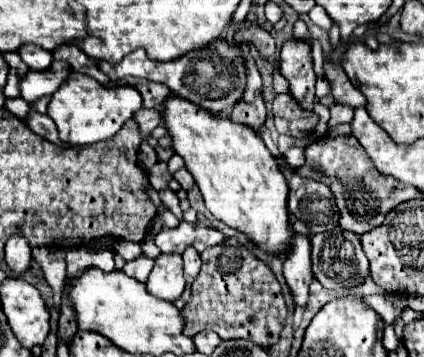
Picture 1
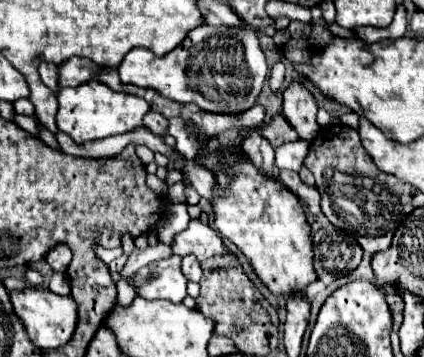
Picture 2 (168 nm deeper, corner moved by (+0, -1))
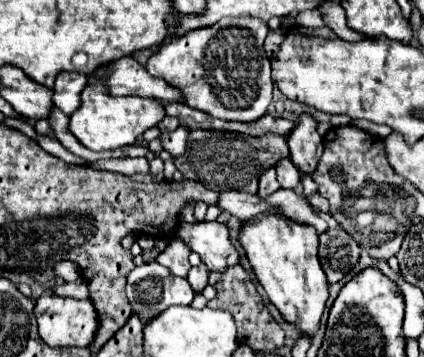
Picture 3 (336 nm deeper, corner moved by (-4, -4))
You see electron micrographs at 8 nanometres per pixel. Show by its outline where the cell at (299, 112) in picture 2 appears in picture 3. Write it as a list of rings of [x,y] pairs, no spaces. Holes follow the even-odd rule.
[[[302,114],[296,128],[288,136],[290,160],[300,174],[312,174],[322,156],[322,138],[316,132],[316,120]]]

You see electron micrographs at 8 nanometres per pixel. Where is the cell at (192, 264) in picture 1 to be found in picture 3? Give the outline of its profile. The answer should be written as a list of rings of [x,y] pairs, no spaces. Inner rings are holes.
[[[200,264],[196,268],[190,268],[186,280],[190,282],[190,286],[192,286],[194,292],[202,292],[204,286],[208,284],[208,268],[204,268],[204,264]]]

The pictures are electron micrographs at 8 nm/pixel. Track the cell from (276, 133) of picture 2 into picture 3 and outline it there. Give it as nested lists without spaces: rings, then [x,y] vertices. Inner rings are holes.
[[[192,130],[192,138],[186,144],[186,152],[182,156],[176,156],[174,162],[184,178],[202,182],[206,188],[212,188],[216,192],[238,190],[238,192],[256,194],[260,174],[272,168],[276,160],[284,156],[288,156],[288,144],[286,138],[278,134],[252,138],[238,132]]]

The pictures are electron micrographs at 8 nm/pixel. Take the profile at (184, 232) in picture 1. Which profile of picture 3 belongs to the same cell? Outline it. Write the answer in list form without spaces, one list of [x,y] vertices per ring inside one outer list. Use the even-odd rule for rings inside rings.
[[[182,222],[177,229],[177,236],[202,258],[210,272],[224,272],[228,266],[234,266],[240,260],[238,250],[230,242],[230,230],[224,223]]]

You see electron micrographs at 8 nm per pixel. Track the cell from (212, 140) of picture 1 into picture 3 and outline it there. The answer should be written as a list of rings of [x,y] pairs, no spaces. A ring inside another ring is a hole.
[[[266,214],[256,222],[244,222],[240,242],[252,264],[258,282],[264,286],[270,302],[288,324],[294,324],[302,336],[312,338],[318,332],[324,314],[328,280],[318,260],[318,234],[312,226],[292,222],[280,214]]]

